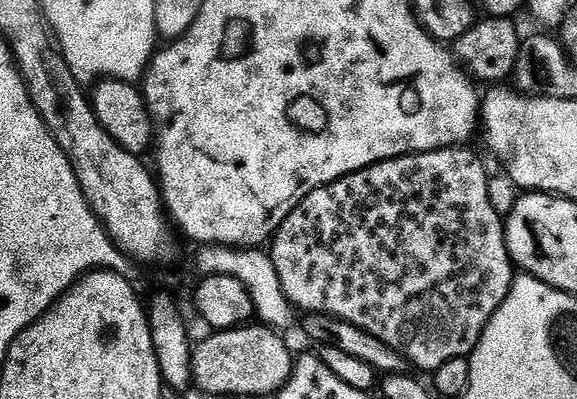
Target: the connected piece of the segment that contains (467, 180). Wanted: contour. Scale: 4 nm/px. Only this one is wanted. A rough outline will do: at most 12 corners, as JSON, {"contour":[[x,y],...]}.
{"contour":[[464,146],[311,192],[271,240],[290,304],[426,373],[515,278]]}

